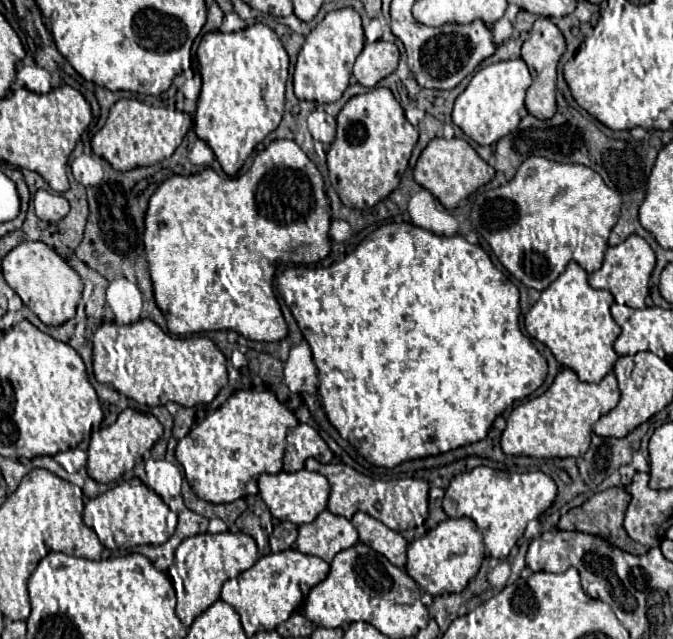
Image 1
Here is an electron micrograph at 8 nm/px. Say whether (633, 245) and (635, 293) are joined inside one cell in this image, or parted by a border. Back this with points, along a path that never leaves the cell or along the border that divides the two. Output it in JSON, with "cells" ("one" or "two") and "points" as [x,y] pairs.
{"cells":"one","points":[[631,268]]}

